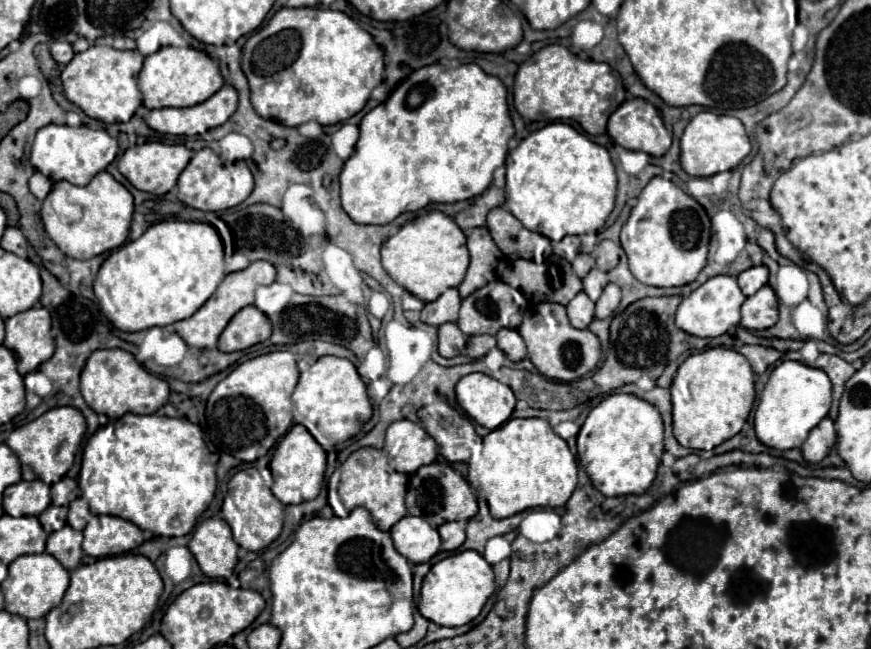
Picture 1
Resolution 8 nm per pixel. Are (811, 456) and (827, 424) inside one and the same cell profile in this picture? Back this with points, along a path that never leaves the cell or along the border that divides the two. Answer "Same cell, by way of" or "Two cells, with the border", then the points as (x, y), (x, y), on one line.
Same cell, by way of (819, 440)

